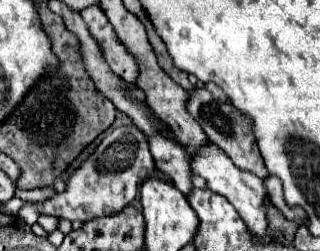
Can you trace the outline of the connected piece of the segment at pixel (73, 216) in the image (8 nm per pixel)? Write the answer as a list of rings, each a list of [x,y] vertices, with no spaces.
[[[137,126],[115,128],[69,176],[67,186],[61,194],[55,194],[45,202],[27,203],[19,210],[18,217],[32,226],[37,222],[39,214],[51,214],[57,218],[67,218],[71,222],[89,222],[99,216],[117,214],[137,196],[139,186],[153,174],[153,170],[155,164],[145,134]]]

